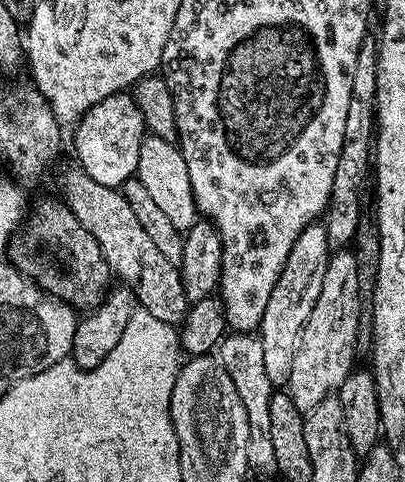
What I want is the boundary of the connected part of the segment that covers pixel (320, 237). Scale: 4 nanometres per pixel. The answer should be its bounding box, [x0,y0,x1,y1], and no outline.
[257,224,332,386]

